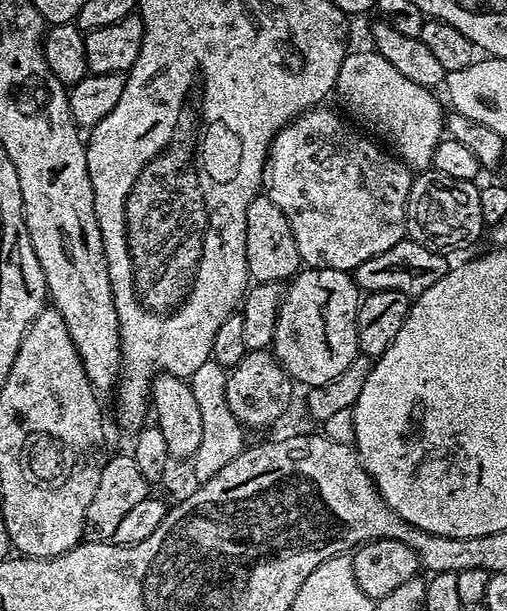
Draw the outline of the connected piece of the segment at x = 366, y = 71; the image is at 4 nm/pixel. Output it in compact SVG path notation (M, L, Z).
M375 51L368 52L346 52L339 67L336 96L341 96L342 103L349 108L348 116L358 117L362 121L360 124L374 138L384 142L396 156L401 158L404 165L414 171L430 168L435 147L439 147L441 138L446 136L446 106L443 101L441 106L440 99L436 97L438 94L434 90L413 83L411 79L407 79L407 75L395 71L395 67L391 67L391 63L383 59L383 55Z

